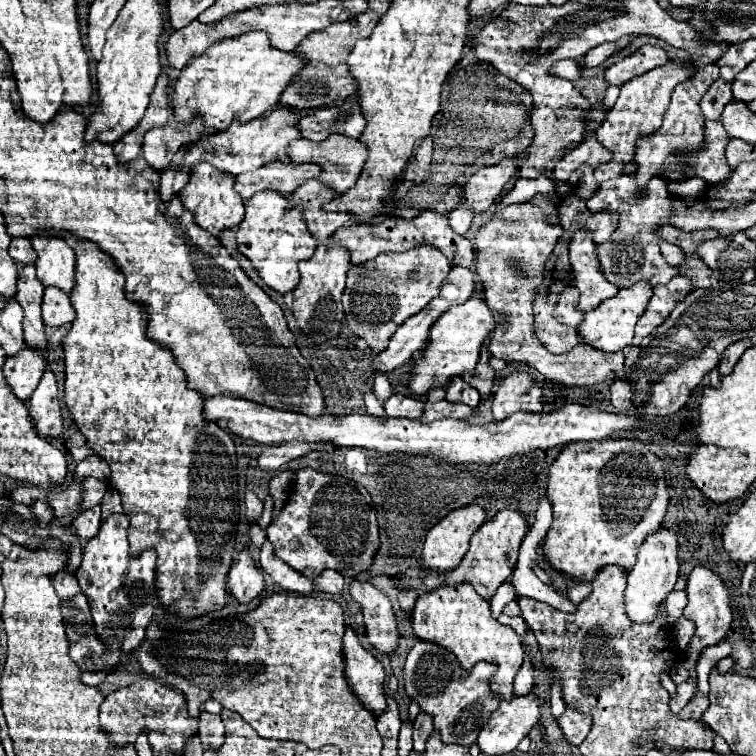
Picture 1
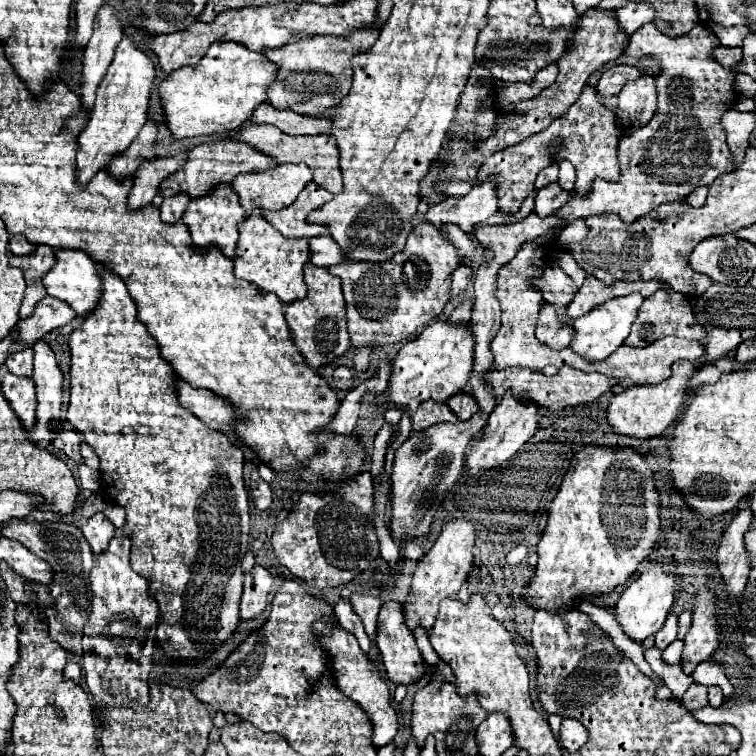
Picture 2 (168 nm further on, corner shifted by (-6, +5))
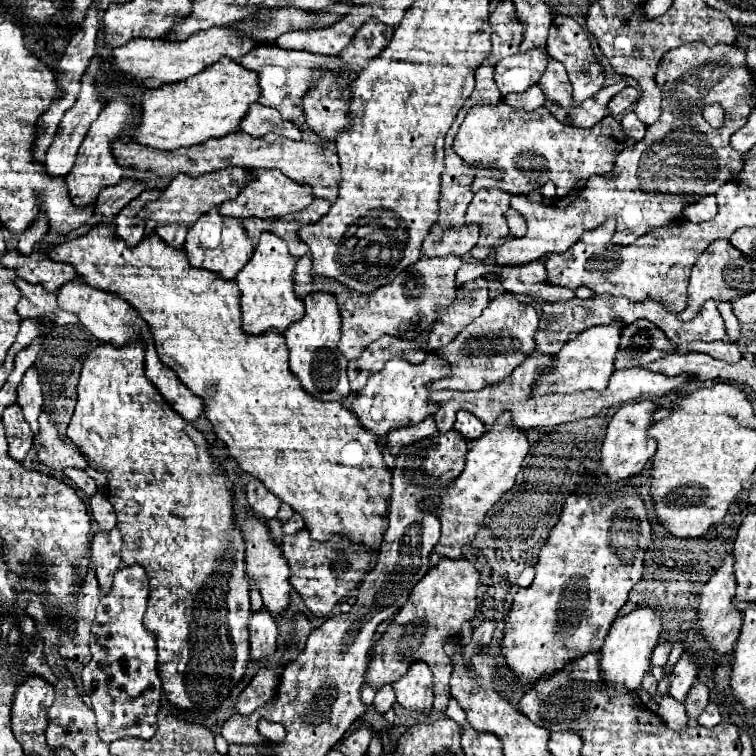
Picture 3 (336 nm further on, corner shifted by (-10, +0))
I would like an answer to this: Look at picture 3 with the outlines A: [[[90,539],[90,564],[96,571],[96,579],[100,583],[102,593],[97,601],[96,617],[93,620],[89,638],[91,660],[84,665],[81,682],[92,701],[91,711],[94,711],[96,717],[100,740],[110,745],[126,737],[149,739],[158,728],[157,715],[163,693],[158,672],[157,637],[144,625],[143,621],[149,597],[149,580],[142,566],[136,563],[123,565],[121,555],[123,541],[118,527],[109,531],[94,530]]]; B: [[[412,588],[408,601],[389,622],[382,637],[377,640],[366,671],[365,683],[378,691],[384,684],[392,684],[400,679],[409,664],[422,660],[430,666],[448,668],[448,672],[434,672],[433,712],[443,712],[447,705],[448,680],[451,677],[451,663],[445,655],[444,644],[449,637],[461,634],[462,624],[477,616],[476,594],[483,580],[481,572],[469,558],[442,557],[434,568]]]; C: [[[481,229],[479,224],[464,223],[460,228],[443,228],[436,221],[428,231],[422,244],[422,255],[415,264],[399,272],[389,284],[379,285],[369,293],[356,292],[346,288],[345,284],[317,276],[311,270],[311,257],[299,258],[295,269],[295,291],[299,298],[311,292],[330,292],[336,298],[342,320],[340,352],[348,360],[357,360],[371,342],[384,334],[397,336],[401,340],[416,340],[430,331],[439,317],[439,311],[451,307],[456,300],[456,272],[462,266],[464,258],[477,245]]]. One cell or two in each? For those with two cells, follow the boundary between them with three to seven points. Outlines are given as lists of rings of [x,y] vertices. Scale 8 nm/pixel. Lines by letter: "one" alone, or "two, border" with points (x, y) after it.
A: two, border (123, 566), (113, 573), (111, 585), (106, 591), (102, 592)
B: one
C: two, border (422, 254), (440, 256), (454, 253), (463, 258)

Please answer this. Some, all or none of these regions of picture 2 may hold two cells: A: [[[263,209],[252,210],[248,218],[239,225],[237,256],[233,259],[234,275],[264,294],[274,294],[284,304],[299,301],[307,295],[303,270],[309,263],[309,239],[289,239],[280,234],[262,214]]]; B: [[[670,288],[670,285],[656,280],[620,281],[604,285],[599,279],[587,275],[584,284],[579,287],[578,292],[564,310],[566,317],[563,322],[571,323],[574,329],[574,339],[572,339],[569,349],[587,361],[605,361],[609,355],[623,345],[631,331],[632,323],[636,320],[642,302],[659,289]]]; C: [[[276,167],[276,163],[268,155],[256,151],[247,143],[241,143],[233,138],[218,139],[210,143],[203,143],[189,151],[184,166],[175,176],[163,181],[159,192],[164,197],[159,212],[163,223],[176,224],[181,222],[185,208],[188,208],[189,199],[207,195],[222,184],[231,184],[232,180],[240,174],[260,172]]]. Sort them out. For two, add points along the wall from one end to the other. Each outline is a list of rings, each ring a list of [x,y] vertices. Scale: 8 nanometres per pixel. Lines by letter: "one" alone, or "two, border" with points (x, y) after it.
A: one
B: two, border (644, 299), (636, 292), (615, 296), (597, 304), (584, 315), (578, 316), (570, 322)
C: two, border (190, 197), (183, 192), (178, 192), (164, 198)

